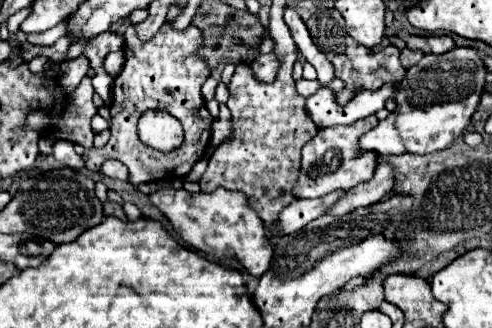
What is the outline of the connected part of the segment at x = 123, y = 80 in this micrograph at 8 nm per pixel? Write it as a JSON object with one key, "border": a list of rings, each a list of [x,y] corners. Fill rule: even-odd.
{"border":[[[165,22],[161,30],[147,42],[141,42],[137,36],[137,26],[131,24],[125,36],[125,66],[113,78],[111,88],[111,138],[103,148],[89,148],[83,152],[83,160],[87,170],[97,172],[101,164],[109,158],[123,162],[129,168],[129,180],[137,186],[143,182],[155,180],[177,180],[189,174],[193,164],[203,158],[209,140],[211,140],[211,124],[213,118],[205,106],[201,96],[201,86],[205,78],[211,74],[207,60],[199,56],[199,46],[203,42],[203,34],[197,26],[189,26],[185,30],[177,30],[171,22]],[[149,110],[165,110],[177,120],[181,120],[185,130],[185,140],[181,150],[173,152],[157,152],[145,146],[137,136],[137,120]]]}

